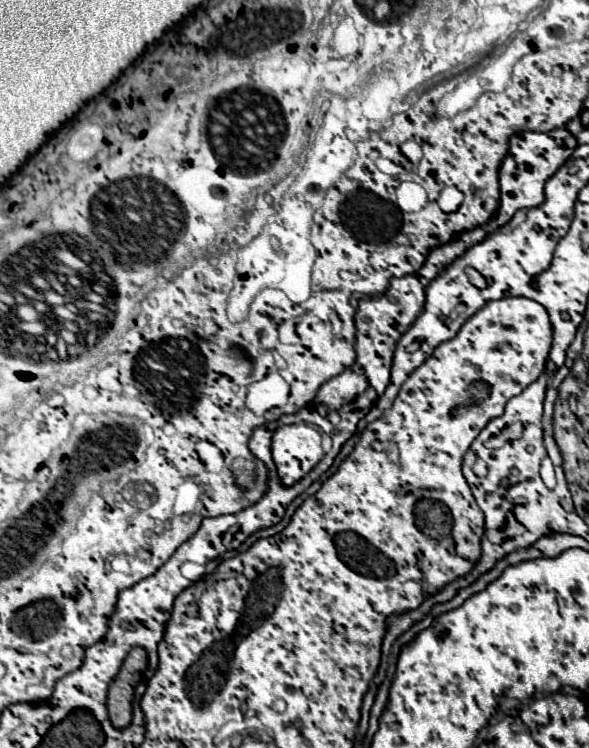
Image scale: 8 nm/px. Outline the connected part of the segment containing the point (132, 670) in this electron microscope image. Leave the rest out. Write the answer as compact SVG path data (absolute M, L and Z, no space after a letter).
M134 647L124 659L116 679L108 689L108 715L116 729L124 729L132 721L130 703L144 669L146 669L146 651L142 647Z

